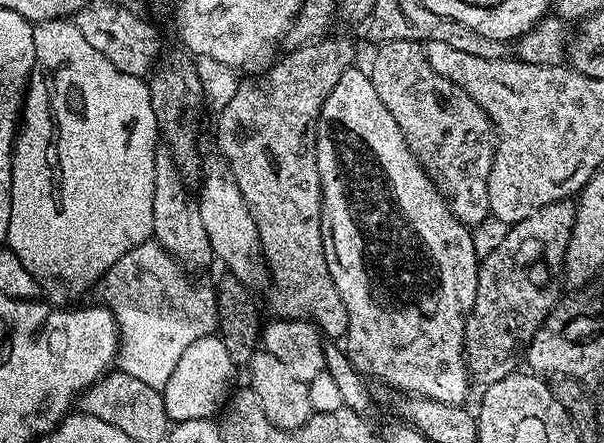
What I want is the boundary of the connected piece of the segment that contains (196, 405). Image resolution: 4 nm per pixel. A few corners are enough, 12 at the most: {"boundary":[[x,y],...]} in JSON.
{"boundary":[[217,334],[185,349],[162,392],[172,423],[211,420],[236,368]]}

